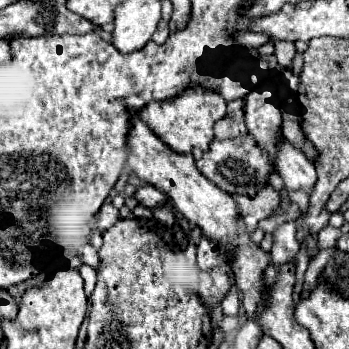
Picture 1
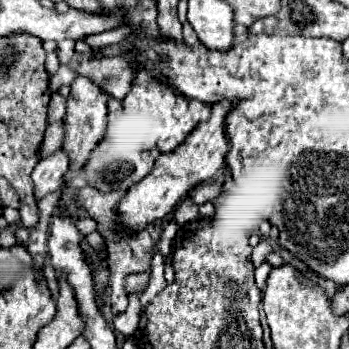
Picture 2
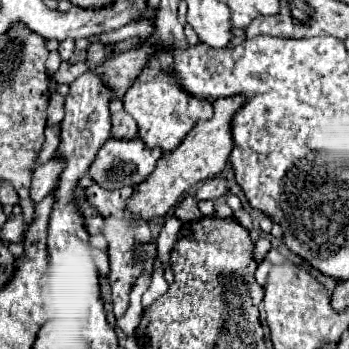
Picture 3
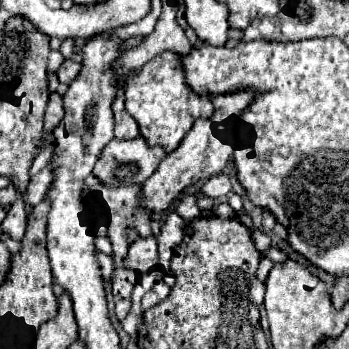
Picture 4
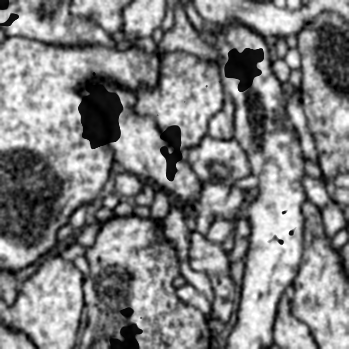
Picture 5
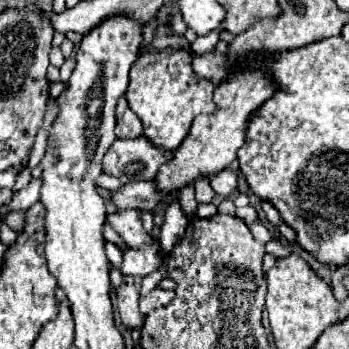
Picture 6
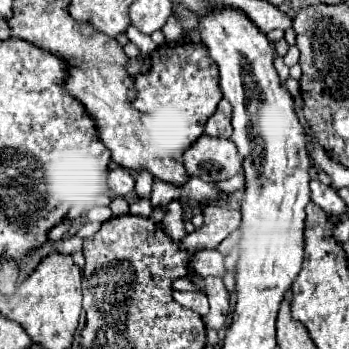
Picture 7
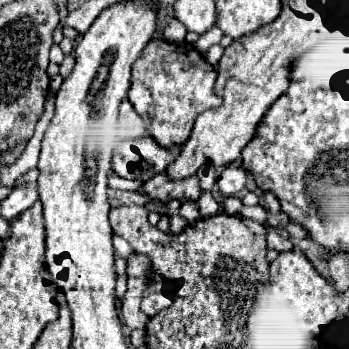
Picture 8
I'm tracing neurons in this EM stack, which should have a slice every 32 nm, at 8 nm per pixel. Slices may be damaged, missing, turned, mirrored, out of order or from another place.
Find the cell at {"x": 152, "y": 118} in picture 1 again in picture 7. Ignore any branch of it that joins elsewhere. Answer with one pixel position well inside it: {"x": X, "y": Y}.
{"x": 181, "y": 91}

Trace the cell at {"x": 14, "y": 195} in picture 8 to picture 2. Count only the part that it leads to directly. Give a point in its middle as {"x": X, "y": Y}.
{"x": 48, "y": 175}

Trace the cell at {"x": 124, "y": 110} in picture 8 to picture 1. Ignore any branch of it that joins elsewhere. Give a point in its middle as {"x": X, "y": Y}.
{"x": 232, "y": 126}

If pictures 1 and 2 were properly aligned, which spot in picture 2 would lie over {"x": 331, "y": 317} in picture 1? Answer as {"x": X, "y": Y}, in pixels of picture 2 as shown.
{"x": 17, "y": 317}

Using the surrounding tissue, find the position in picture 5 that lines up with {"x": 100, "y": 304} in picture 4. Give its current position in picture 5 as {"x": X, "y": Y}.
{"x": 248, "y": 304}

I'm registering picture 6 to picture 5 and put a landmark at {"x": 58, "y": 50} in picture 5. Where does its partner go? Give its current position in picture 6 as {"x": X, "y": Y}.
{"x": 290, "y": 50}

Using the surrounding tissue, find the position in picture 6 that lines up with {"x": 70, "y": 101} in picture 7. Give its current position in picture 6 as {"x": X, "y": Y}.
{"x": 278, "y": 101}

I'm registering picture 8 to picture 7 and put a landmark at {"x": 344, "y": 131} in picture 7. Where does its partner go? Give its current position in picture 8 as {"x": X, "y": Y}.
{"x": 4, "y": 131}

